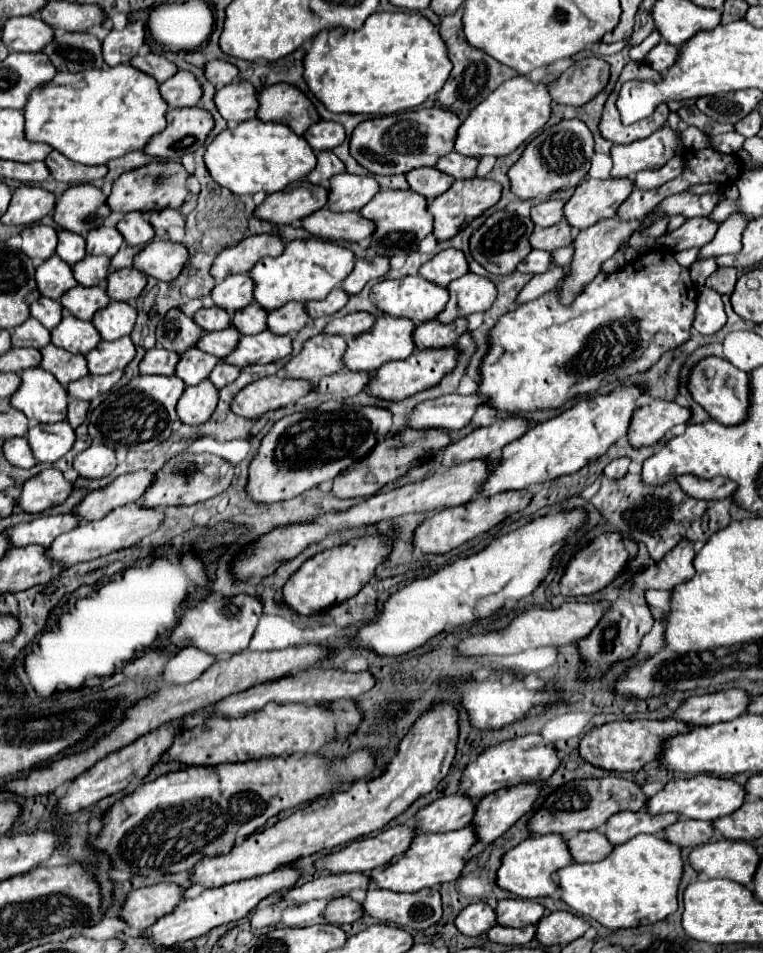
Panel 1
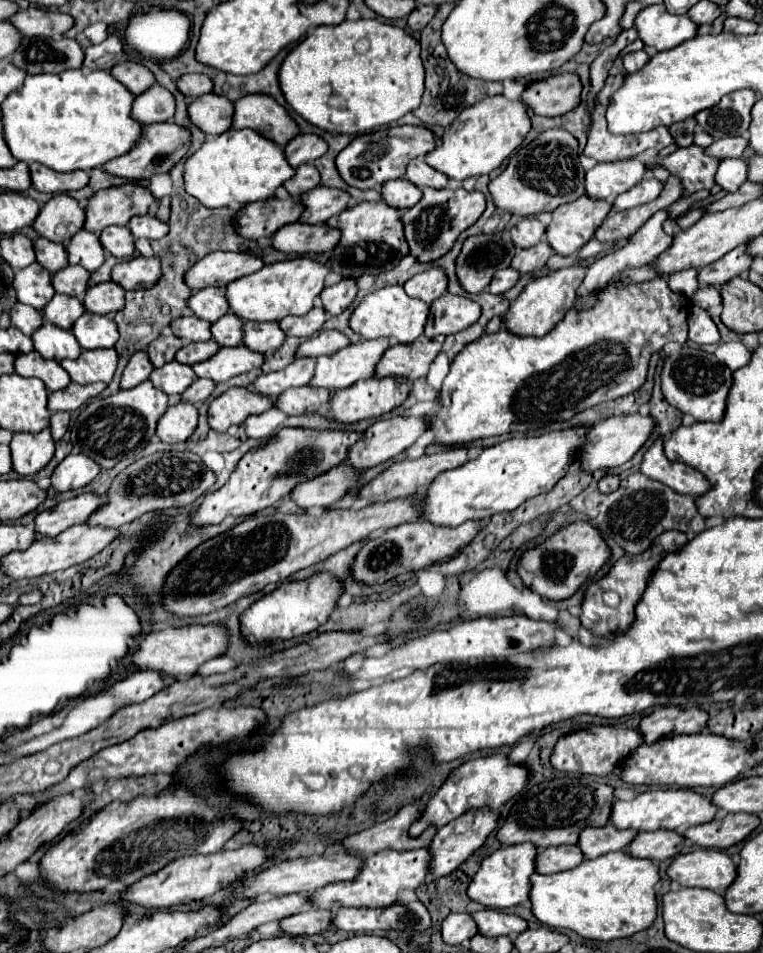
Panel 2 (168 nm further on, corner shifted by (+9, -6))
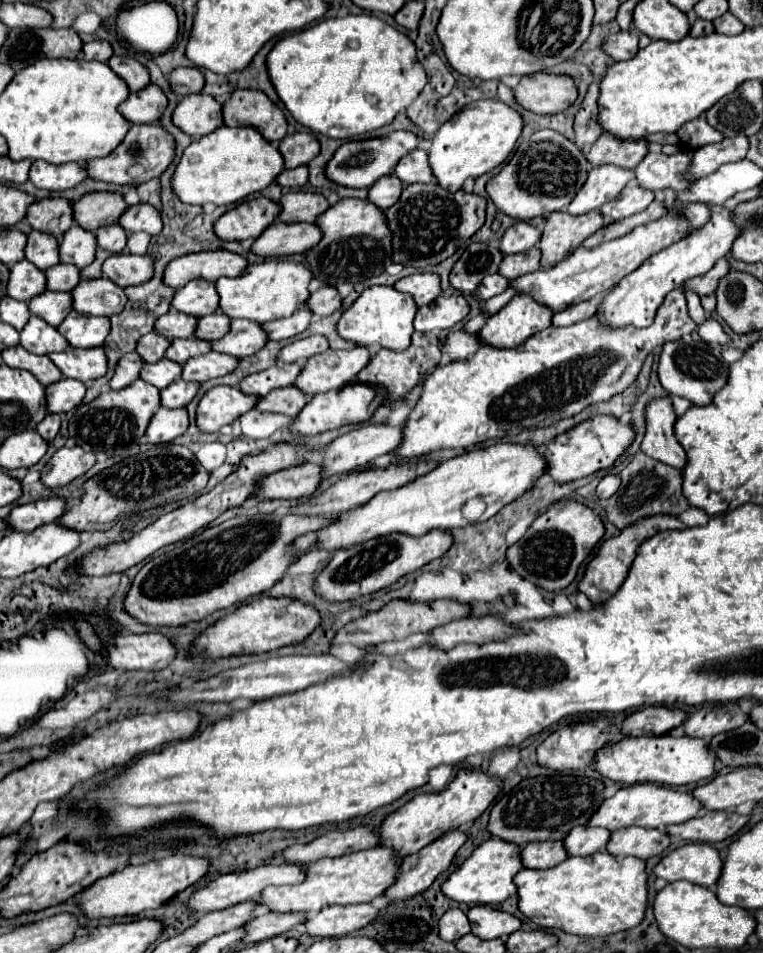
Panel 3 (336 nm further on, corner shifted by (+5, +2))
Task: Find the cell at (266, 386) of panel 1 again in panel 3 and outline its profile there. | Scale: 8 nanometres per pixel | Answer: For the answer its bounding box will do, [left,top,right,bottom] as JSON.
[197,386,257,432]

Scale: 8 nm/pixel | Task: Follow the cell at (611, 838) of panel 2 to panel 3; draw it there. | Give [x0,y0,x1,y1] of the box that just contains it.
[563,826,611,856]

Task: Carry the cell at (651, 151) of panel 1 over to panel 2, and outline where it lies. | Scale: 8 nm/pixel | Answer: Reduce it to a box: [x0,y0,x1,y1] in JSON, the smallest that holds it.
[585,160,645,200]

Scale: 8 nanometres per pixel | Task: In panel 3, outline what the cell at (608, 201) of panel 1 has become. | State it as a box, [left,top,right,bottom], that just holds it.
[539,210,603,266]

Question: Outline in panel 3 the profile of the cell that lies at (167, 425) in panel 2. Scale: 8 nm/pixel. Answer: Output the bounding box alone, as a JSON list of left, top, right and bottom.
[145,408,189,444]

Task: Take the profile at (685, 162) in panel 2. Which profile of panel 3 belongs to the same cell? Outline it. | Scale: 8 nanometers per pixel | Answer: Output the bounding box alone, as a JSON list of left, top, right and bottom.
[635,150,693,192]

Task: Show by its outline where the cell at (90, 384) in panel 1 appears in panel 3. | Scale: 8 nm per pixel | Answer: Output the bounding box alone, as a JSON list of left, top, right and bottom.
[45,378,87,414]

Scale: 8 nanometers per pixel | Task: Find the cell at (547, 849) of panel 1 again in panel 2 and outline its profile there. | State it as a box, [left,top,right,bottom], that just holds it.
[467,844,537,908]

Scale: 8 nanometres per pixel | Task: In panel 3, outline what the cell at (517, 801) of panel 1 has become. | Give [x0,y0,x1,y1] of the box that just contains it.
[387,830,469,902]

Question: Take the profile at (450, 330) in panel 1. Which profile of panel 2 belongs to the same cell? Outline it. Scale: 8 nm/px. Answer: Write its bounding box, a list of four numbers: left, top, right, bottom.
[375,336,445,382]

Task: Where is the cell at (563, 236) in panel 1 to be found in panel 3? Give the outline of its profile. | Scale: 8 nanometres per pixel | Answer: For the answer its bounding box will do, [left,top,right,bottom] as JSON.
[499,248,541,280]

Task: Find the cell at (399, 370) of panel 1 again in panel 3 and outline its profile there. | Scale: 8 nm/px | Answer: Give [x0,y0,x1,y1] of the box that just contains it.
[291,382,383,436]

